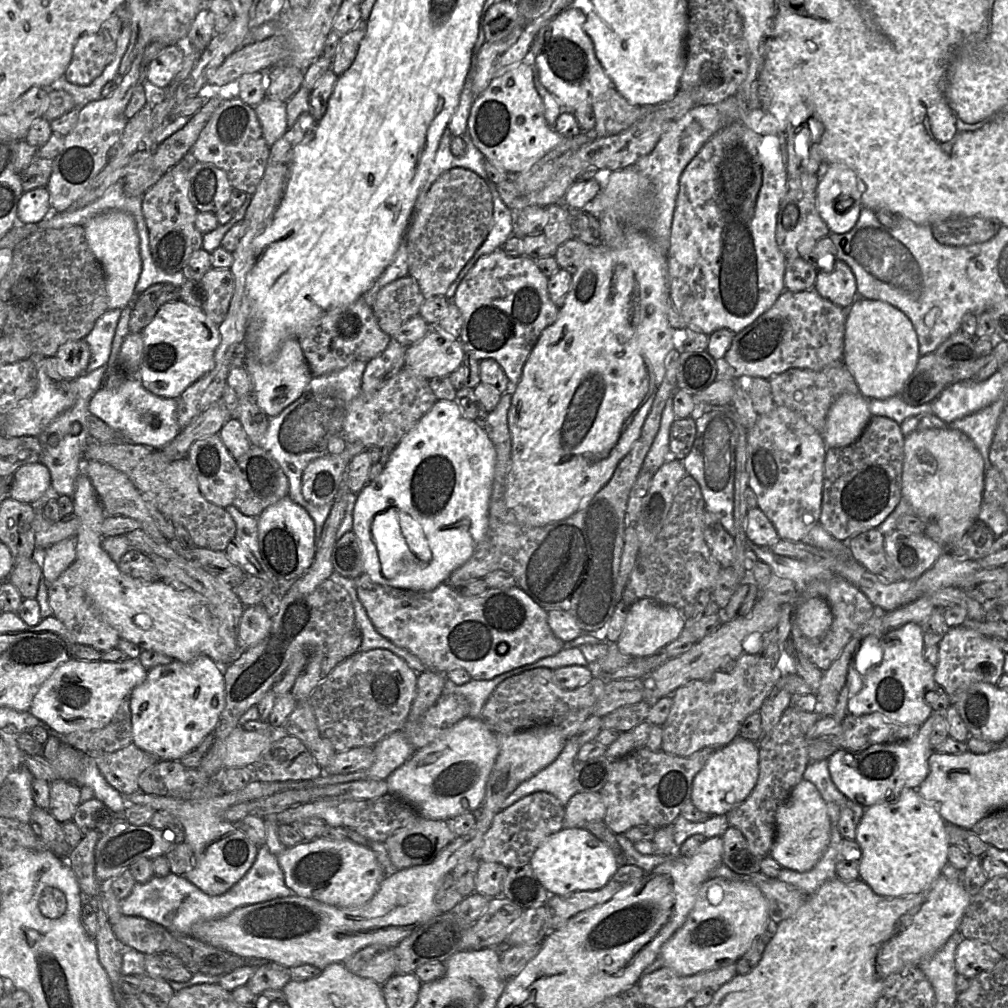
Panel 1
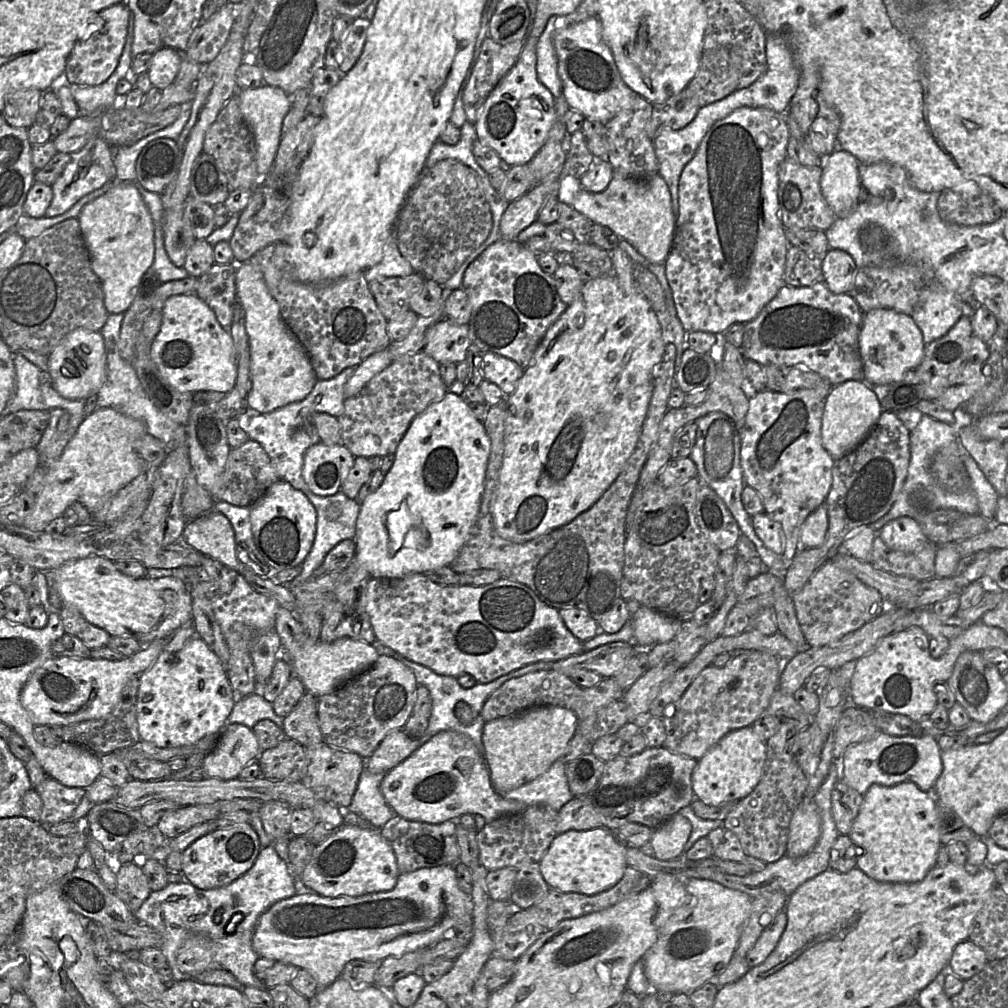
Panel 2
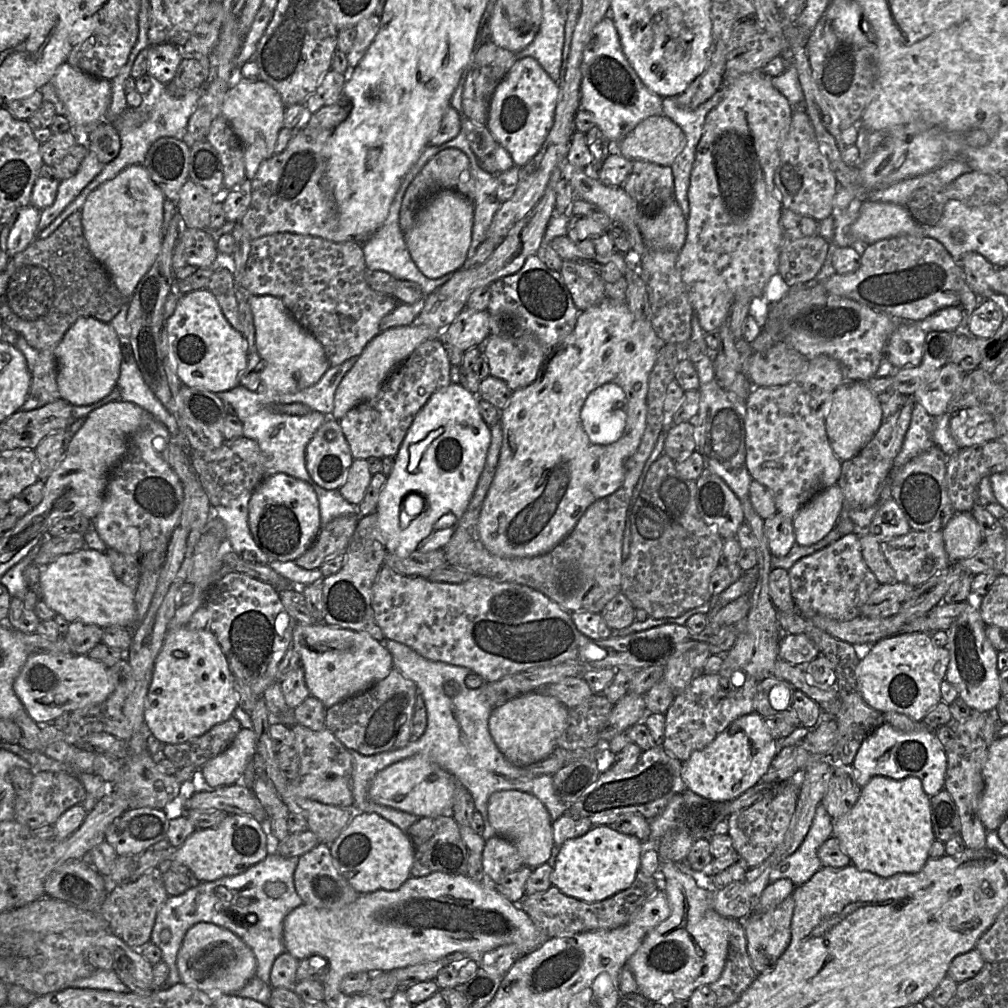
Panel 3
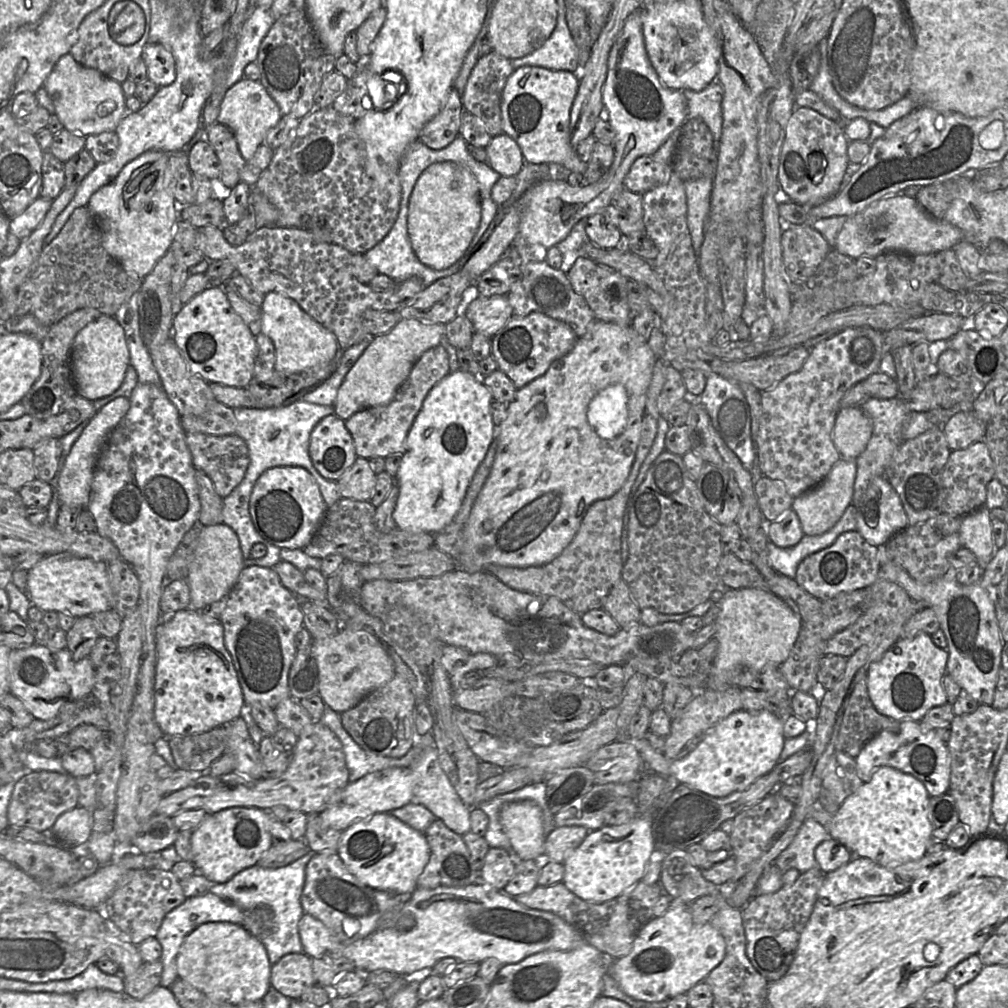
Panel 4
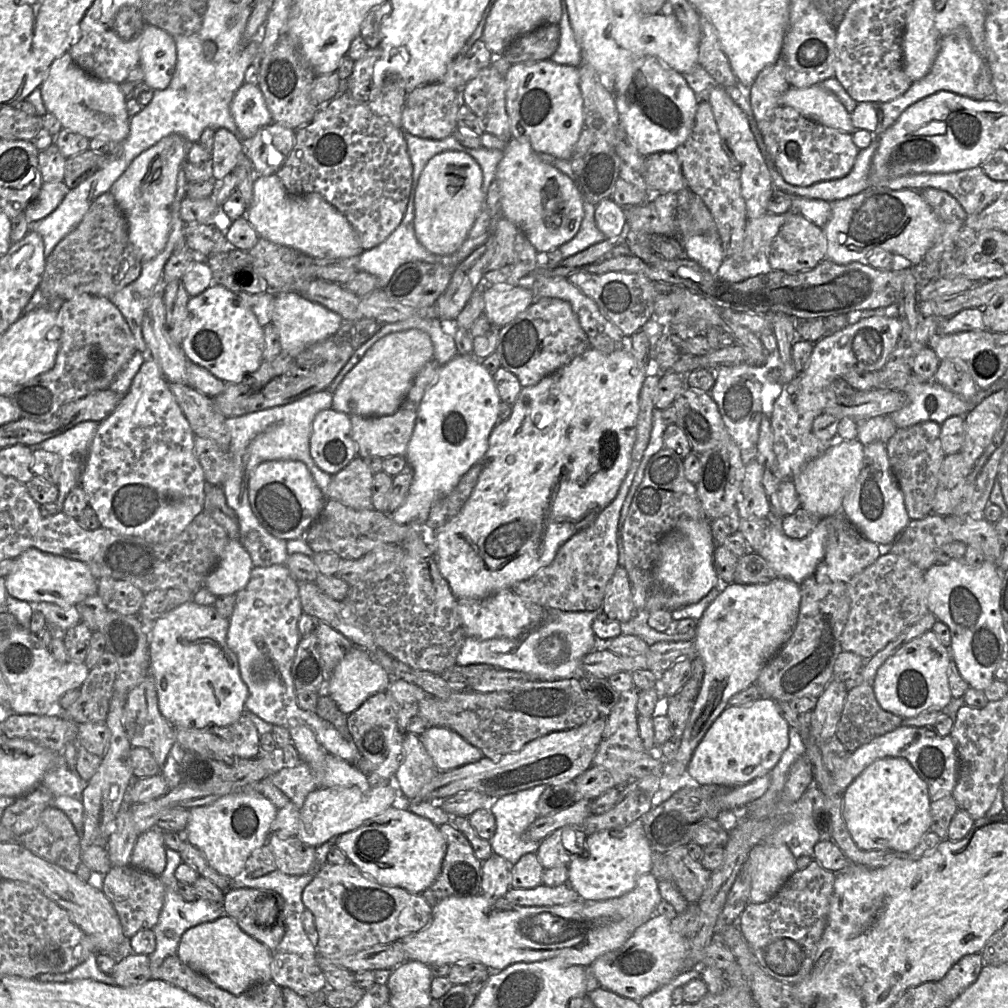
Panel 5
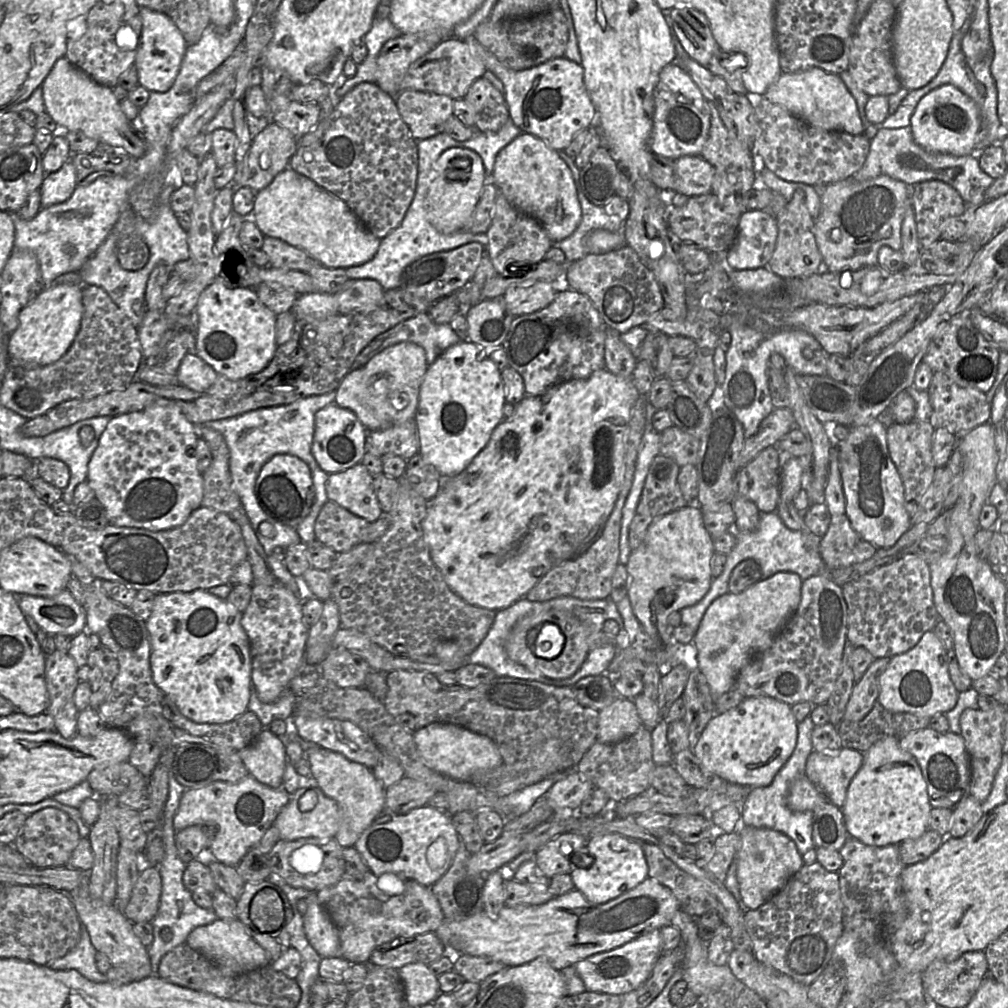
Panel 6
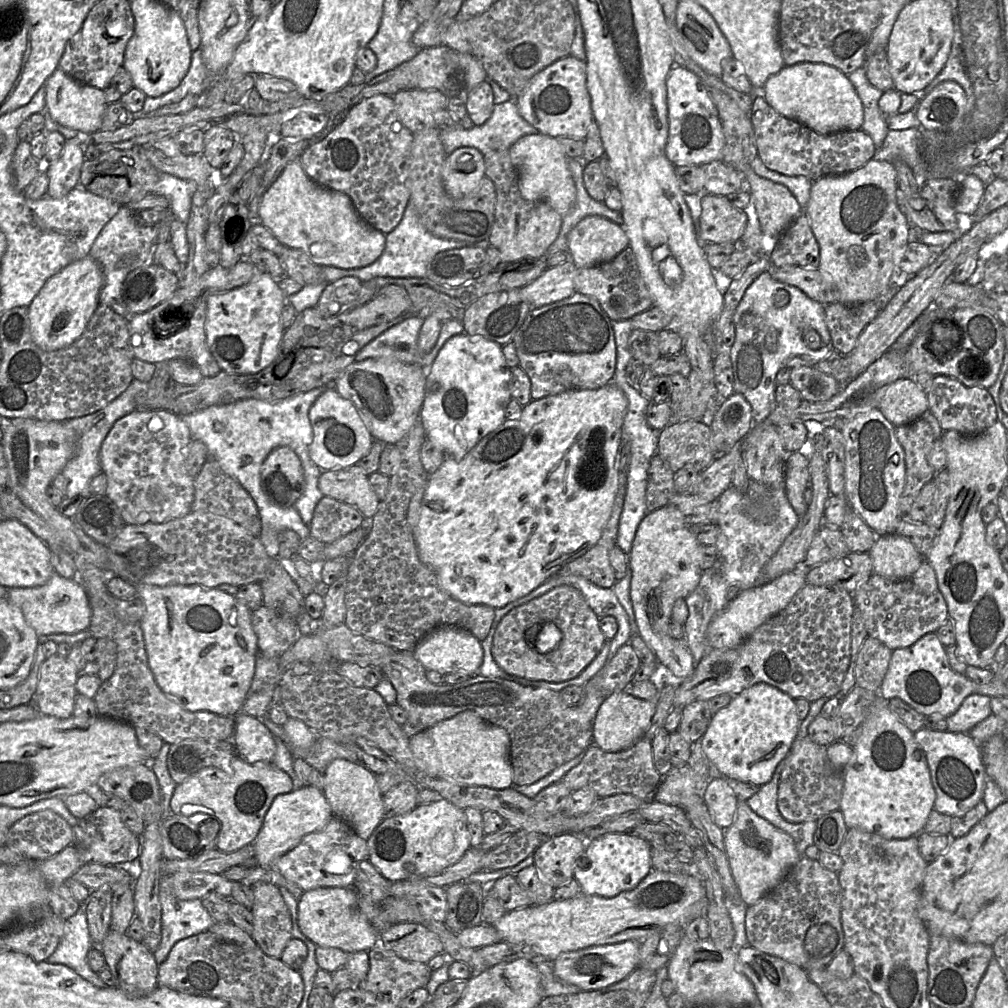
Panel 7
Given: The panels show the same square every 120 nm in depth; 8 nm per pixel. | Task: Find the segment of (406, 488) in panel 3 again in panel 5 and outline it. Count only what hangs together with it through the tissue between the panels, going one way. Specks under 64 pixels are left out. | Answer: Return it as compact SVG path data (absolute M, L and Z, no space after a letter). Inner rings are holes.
M457 354L442 365L434 383L425 392L405 457L406 462L413 468L413 480L404 503L390 514L397 524L425 523L432 507L450 494L461 477L485 455L490 433L498 424L501 398L493 375L483 366L481 360L483 359L477 359L474 355Z

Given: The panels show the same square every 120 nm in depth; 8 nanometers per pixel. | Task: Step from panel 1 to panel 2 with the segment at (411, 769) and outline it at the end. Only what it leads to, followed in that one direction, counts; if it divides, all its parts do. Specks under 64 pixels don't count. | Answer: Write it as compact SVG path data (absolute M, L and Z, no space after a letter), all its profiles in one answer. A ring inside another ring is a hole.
M441 731L387 772L380 791L395 813L407 820L441 824L463 814L481 814L486 822L522 812L527 805L507 799L493 787L483 754L465 734Z

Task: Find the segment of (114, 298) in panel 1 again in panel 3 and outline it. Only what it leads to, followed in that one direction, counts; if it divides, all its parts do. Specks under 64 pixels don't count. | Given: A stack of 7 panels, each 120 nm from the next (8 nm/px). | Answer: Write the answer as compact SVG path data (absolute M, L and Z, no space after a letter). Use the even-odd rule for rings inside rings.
M131 165L113 179L95 189L81 208L83 234L92 255L109 274L122 295L131 298L135 289L157 259L164 238L162 231L164 202L166 197L153 182L143 165Z

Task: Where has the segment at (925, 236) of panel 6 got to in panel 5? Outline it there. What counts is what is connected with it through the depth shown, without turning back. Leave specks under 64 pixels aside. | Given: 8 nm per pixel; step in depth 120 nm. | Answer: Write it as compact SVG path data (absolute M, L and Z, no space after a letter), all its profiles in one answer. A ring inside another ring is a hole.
M926 188L920 195L929 204L940 221L936 240L924 256L926 264L938 262L942 254L953 249L955 236L964 226L967 214L961 204L949 193L936 188Z

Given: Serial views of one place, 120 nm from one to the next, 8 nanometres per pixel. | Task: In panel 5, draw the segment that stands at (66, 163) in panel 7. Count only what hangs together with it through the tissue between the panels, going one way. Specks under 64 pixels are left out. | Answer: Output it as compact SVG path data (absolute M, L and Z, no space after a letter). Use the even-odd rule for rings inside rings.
M64 181L43 183L37 196L23 211L26 220L32 224L47 217L59 206L69 190Z

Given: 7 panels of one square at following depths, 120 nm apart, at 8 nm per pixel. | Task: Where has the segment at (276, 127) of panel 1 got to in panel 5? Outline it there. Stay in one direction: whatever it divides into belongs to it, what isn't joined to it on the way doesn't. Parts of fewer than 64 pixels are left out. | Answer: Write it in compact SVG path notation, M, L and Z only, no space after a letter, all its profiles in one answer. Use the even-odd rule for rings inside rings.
M244 83L232 99L230 112L243 141L251 139L260 127L273 122L258 84Z

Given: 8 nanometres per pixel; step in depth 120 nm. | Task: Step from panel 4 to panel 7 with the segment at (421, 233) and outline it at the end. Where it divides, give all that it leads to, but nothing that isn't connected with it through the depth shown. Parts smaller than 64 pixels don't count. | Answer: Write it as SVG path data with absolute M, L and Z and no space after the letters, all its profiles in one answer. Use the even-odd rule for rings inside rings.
M474 147L458 148L447 155L442 179L447 194L461 199L475 190L485 177L484 155Z

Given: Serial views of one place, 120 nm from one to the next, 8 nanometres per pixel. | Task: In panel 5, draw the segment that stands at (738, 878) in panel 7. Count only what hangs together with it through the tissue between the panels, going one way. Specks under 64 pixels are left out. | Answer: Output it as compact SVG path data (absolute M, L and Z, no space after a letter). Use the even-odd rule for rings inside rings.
M756 844L747 858L751 874L750 903L770 900L797 870L796 860L784 844Z

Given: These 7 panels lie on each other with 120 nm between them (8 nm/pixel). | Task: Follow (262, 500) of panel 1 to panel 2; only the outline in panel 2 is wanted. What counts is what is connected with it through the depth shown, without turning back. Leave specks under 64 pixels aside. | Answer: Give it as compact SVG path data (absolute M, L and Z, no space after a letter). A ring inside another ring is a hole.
M252 439L237 448L231 448L225 469L215 484L215 500L234 506L251 507L279 480L276 468L263 446Z

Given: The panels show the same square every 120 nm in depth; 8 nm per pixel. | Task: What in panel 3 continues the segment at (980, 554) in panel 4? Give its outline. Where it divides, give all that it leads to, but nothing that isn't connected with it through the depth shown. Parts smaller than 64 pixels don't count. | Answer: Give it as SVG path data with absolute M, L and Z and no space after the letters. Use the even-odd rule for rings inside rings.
M971 512L955 513L942 532L951 563L970 557L984 541L981 528Z

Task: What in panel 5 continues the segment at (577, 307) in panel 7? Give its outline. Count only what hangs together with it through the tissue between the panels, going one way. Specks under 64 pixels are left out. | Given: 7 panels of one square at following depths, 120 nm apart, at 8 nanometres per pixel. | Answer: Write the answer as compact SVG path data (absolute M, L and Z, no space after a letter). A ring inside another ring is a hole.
M544 297L535 300L500 329L496 352L501 367L516 375L522 387L527 387L536 385L591 347L571 304L559 298Z

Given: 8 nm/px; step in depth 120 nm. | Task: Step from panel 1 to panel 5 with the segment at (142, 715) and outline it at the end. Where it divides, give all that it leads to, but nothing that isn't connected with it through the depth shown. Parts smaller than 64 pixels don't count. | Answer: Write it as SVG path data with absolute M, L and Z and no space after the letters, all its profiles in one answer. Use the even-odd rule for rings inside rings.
M193 600L181 604L166 616L155 621L149 637L150 674L154 678L160 713L174 727L204 728L211 725L227 726L235 722L245 710L245 702L248 697L248 687L241 678L239 663L236 654L227 645L227 632L229 619L221 617L214 606L196 604Z

